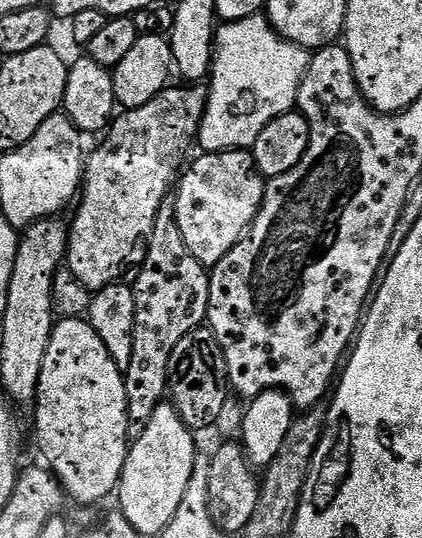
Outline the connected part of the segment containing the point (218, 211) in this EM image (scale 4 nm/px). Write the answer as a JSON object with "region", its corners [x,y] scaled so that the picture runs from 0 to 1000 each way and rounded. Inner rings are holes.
{"region":[[[517,329],[517,336],[488,336],[460,366],[460,388],[450,388],[450,351],[417,359],[419,407],[434,450],[453,476],[486,496],[505,496],[557,454],[595,428],[621,381],[626,336],[592,336],[592,329]]]}

